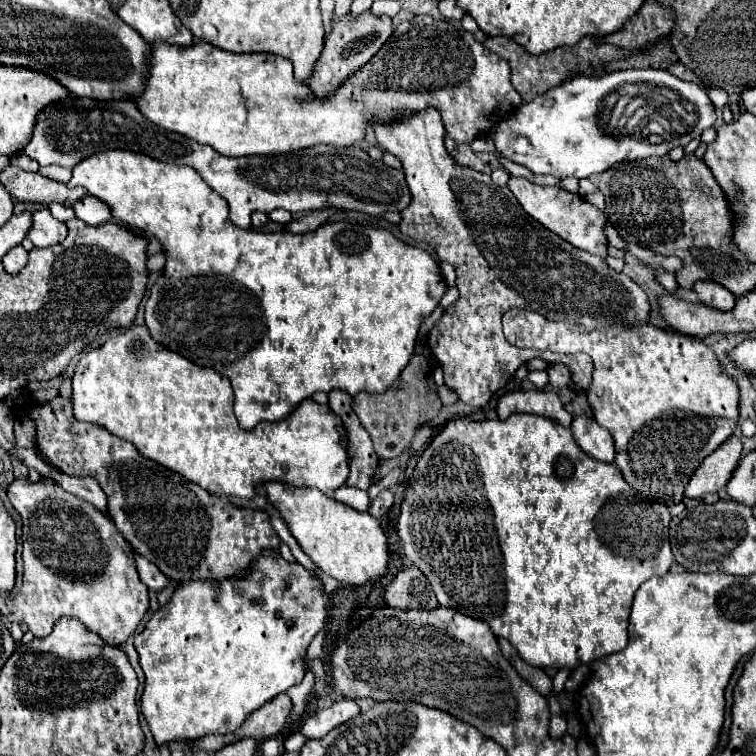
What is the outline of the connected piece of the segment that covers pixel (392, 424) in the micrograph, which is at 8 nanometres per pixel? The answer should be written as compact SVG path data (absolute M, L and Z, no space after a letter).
M413 355L407 367L401 371L399 379L383 393L379 395L369 395L369 393L359 393L353 399L353 409L357 417L361 419L361 425L369 433L375 453L381 459L397 459L407 445L411 443L415 431L435 419L441 411L441 399L437 395L437 385L433 381L433 373L429 367L429 361L423 355Z

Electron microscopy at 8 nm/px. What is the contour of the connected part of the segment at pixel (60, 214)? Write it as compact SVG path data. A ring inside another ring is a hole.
M51 203L51 205L49 205L49 211L51 211L59 221L63 221L63 223L67 223L69 219L75 217L75 213L73 213L71 207L65 207L65 205L59 205L59 203Z

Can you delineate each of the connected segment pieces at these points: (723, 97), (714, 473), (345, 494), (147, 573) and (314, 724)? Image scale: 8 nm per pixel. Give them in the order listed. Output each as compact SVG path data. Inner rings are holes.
M713 87L713 89L707 89L707 95L709 95L709 99L713 101L713 105L715 105L717 109L725 107L725 105L728 103L728 93L725 93L723 89L717 89L717 87Z
M731 435L731 439L719 445L703 461L703 467L695 471L691 483L687 485L685 495L691 499L701 499L707 493L719 493L721 489L725 489L727 487L725 483L729 483L731 475L735 473L735 465L739 465L741 451L743 451L741 441L735 435Z
M347 485L339 487L335 491L333 499L341 501L341 503L345 503L345 505L357 509L357 511L369 511L369 505L371 505L371 499L369 499L367 491L361 491L357 487L347 487Z
M135 555L135 565L137 565L137 571L139 571L139 579L153 591L161 591L169 579L159 571L159 567L155 567L151 561L143 559L141 555Z
M341 699L341 701L335 701L331 707L327 709L321 709L317 711L315 715L311 715L303 727L301 727L301 733L311 739L311 737L323 737L327 735L331 729L355 719L359 715L361 707L351 701L351 699Z

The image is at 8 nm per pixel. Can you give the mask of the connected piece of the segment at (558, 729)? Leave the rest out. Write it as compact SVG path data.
M551 717L551 725L549 725L549 735L551 739L561 739L565 735L567 723L563 717Z

